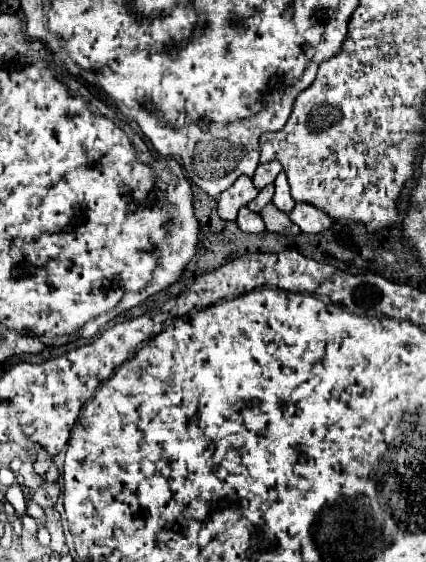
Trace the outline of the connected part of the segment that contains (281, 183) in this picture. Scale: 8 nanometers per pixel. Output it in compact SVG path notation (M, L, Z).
M280 171L280 173L278 173L278 177L276 177L274 185L276 185L276 193L274 193L272 203L274 203L278 209L282 209L282 211L290 213L290 209L294 207L294 203L296 203L296 201L290 197L290 187L288 187L288 181L286 181L286 177L284 177L284 171Z

